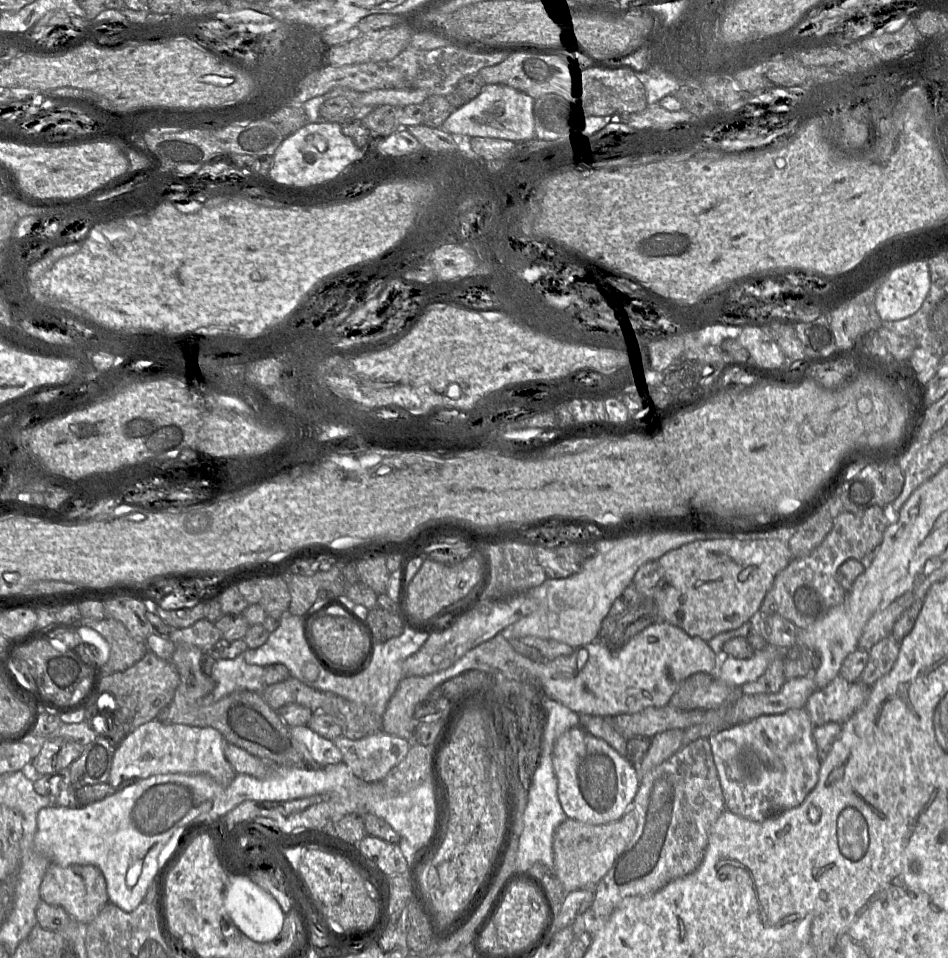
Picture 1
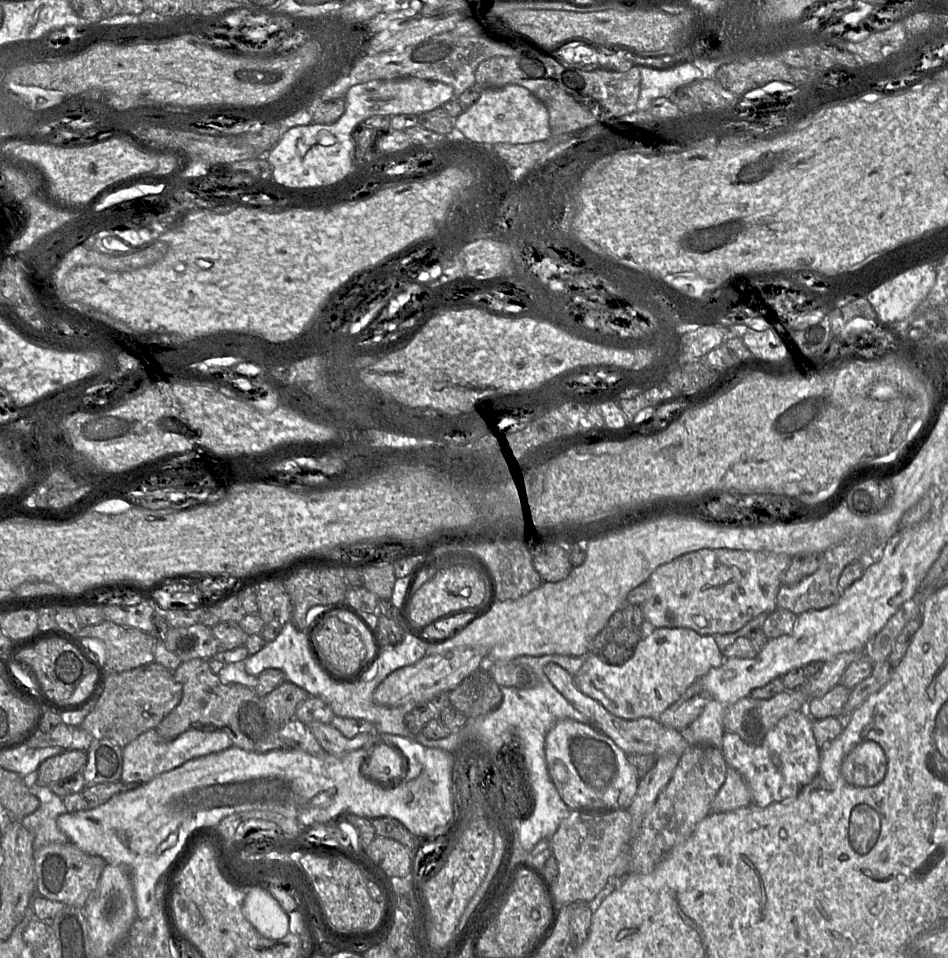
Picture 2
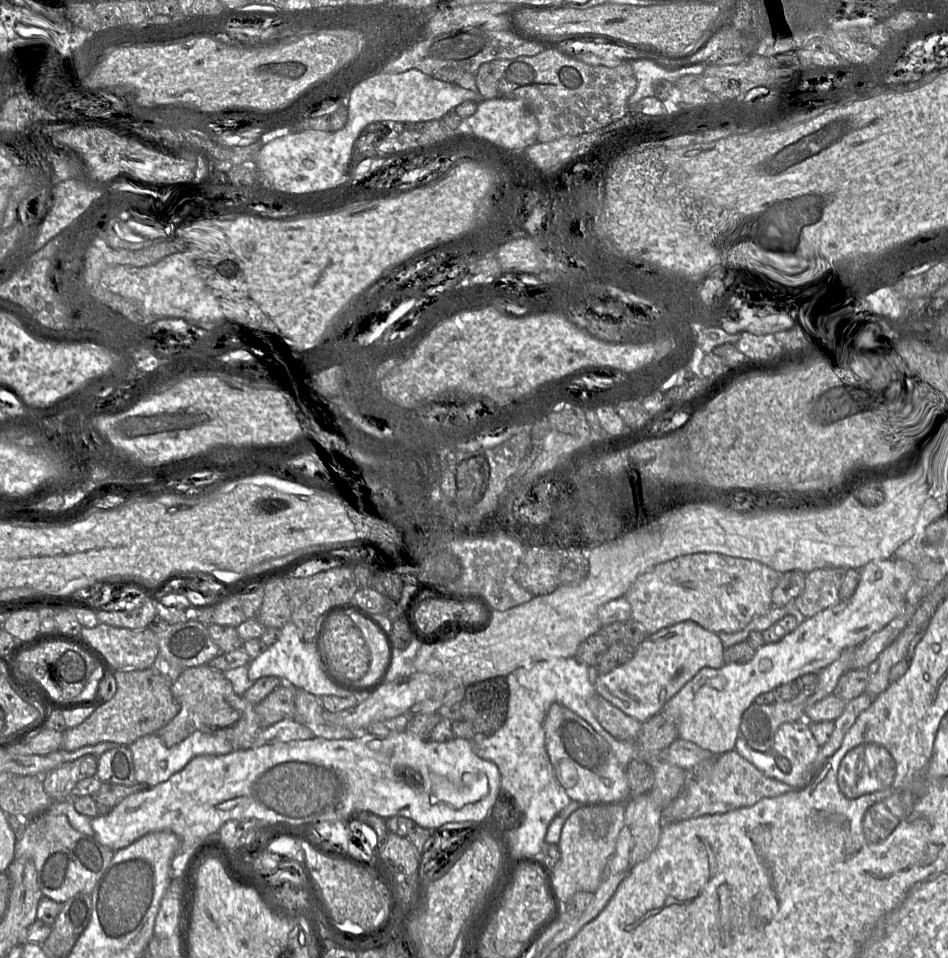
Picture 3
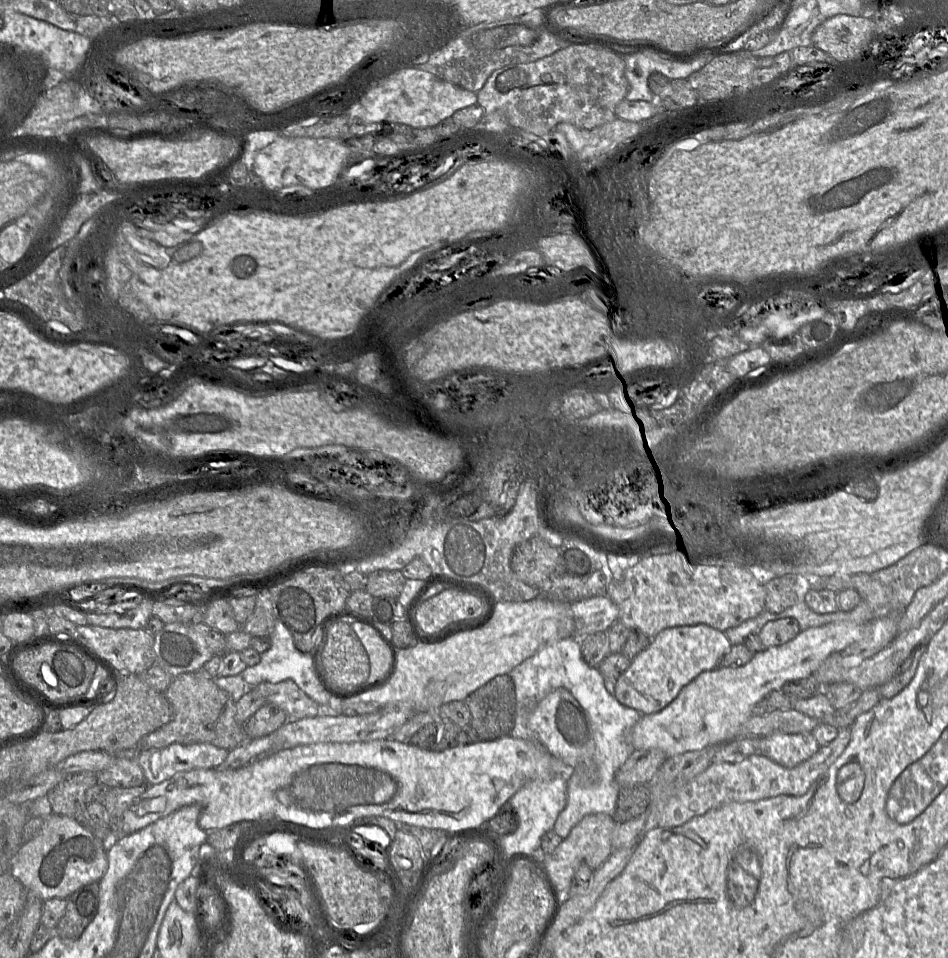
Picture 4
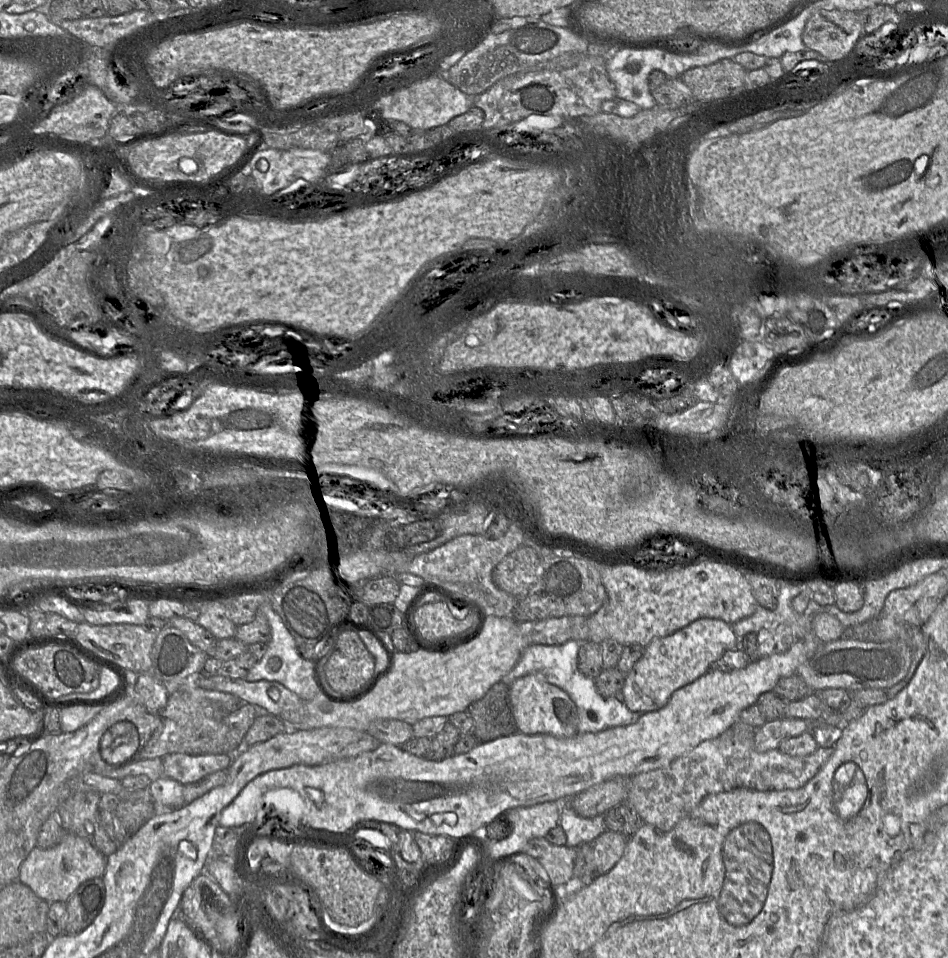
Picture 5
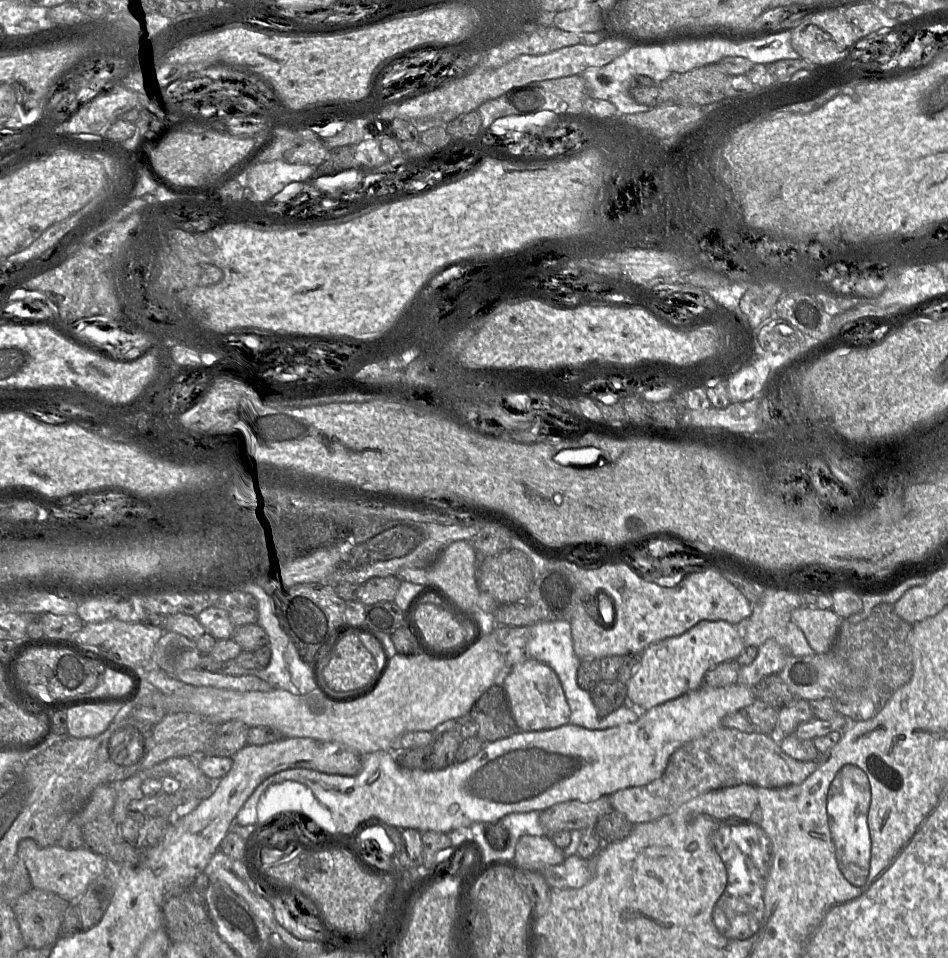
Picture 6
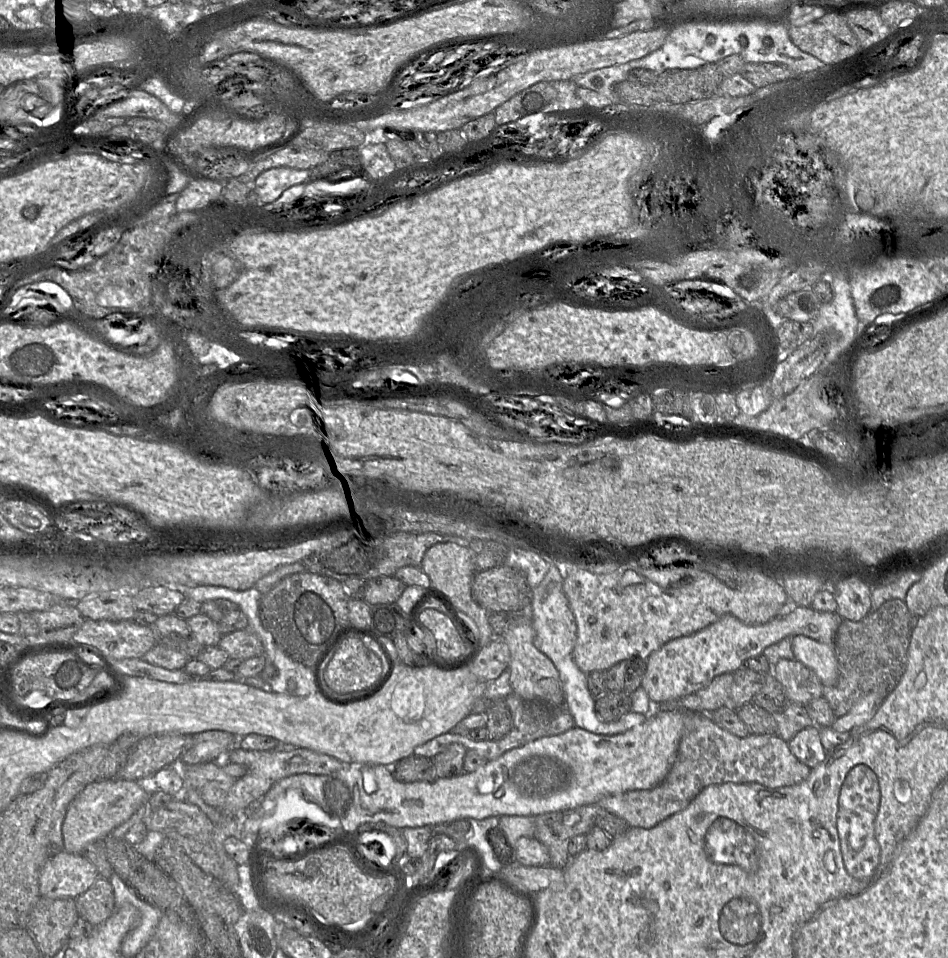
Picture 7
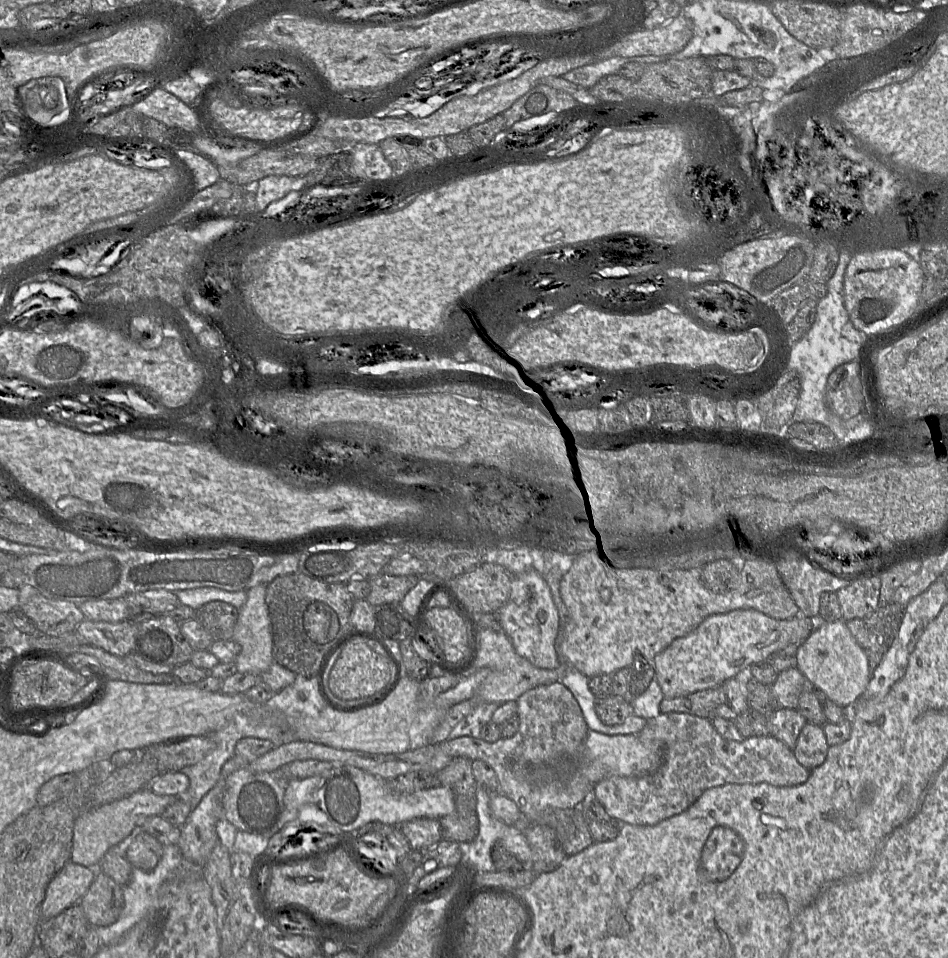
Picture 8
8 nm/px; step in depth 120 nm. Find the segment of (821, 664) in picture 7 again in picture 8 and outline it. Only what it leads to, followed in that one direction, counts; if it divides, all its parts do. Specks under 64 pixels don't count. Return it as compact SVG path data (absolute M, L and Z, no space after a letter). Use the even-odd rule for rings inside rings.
M846 621L817 622L810 636L797 648L797 669L817 693L845 708L845 718L852 723L852 707L865 692L871 678L868 658L851 634Z

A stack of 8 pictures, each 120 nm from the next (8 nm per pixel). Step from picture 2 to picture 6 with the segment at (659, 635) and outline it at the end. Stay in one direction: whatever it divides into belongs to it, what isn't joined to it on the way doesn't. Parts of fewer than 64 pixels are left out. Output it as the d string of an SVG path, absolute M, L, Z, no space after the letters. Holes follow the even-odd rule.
M702 621L682 635L669 637L651 644L641 653L641 661L635 673L626 684L627 697L633 704L645 711L678 698L703 685L705 674L713 667L727 661L736 660L745 648L741 626L726 621Z

